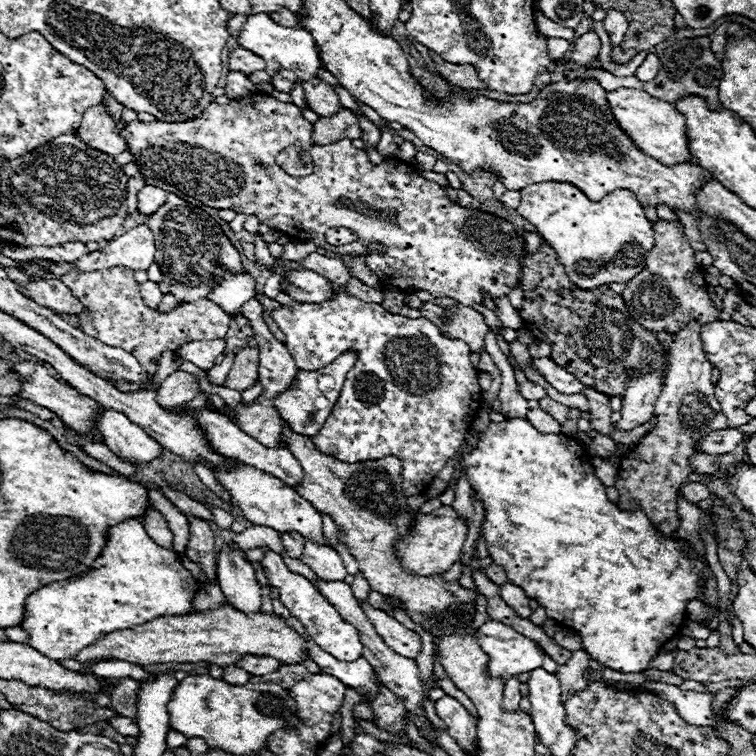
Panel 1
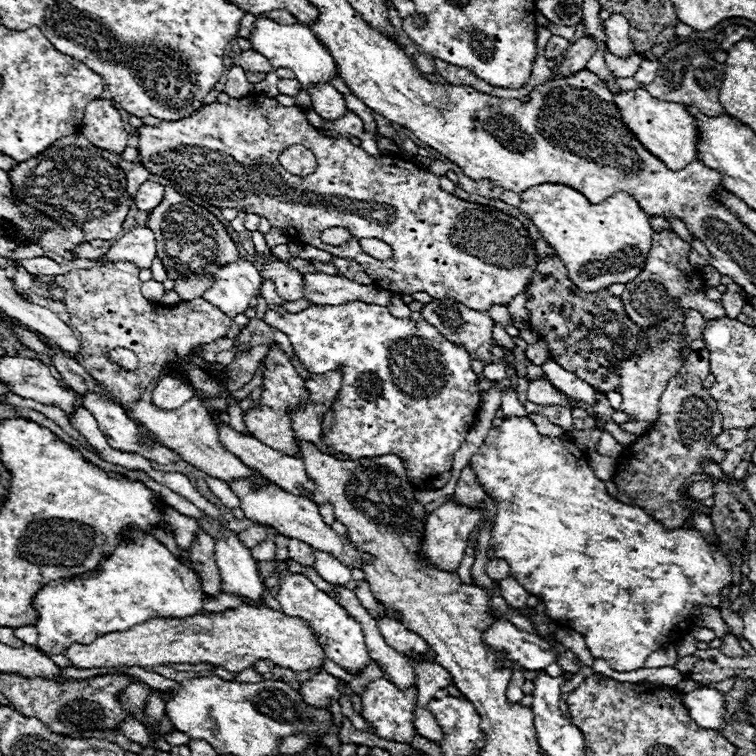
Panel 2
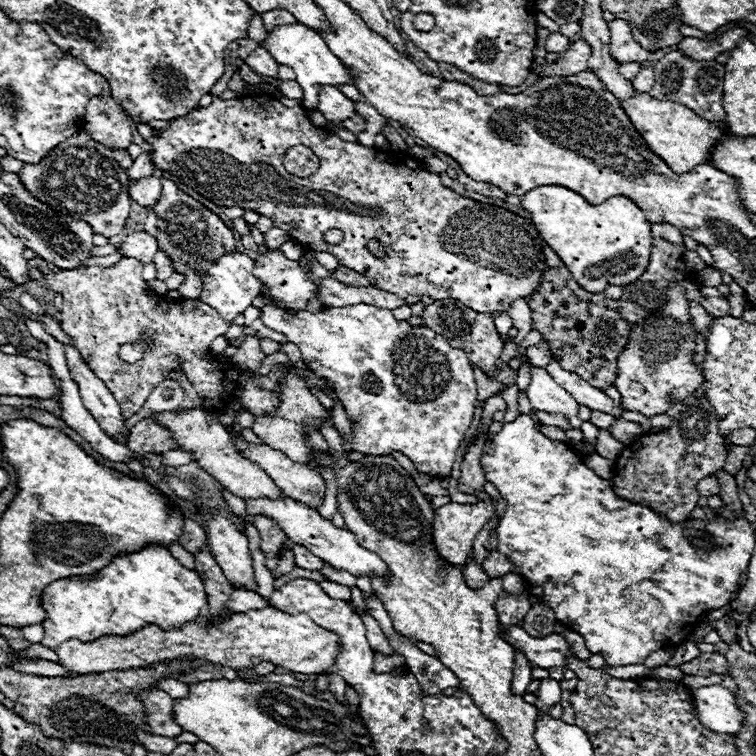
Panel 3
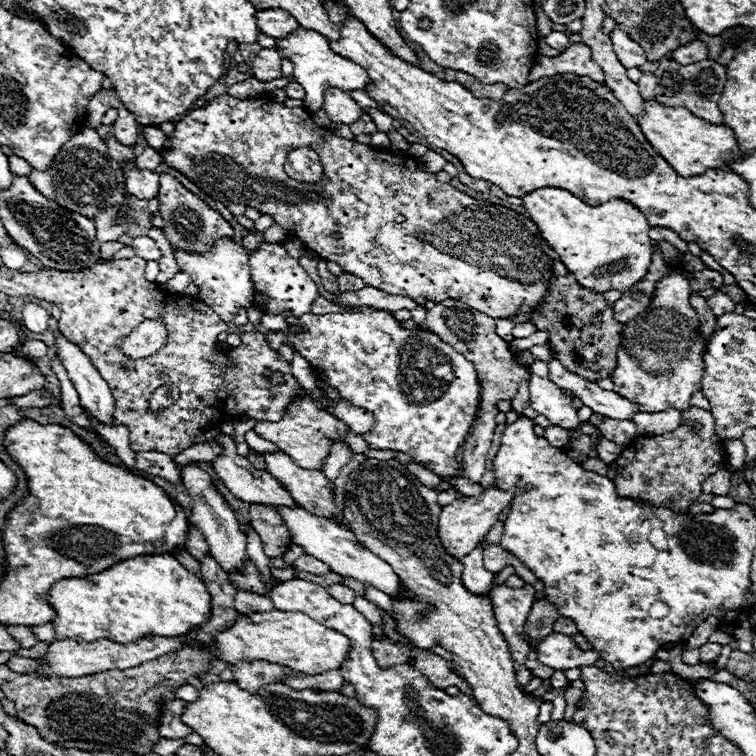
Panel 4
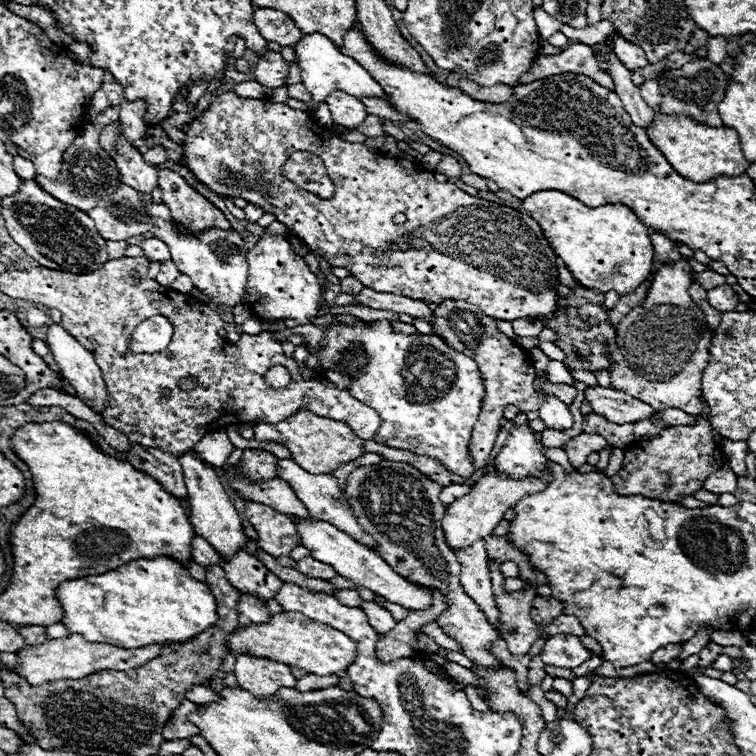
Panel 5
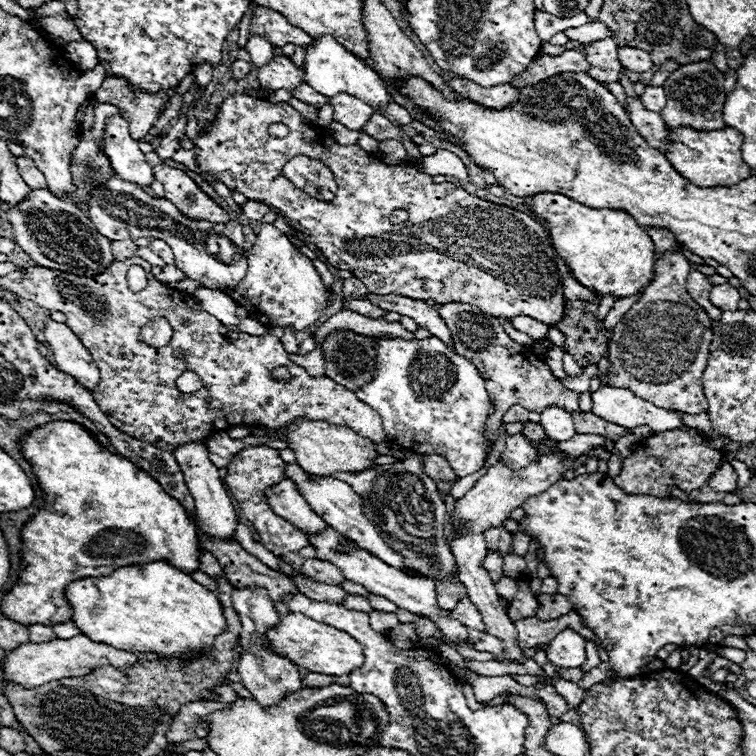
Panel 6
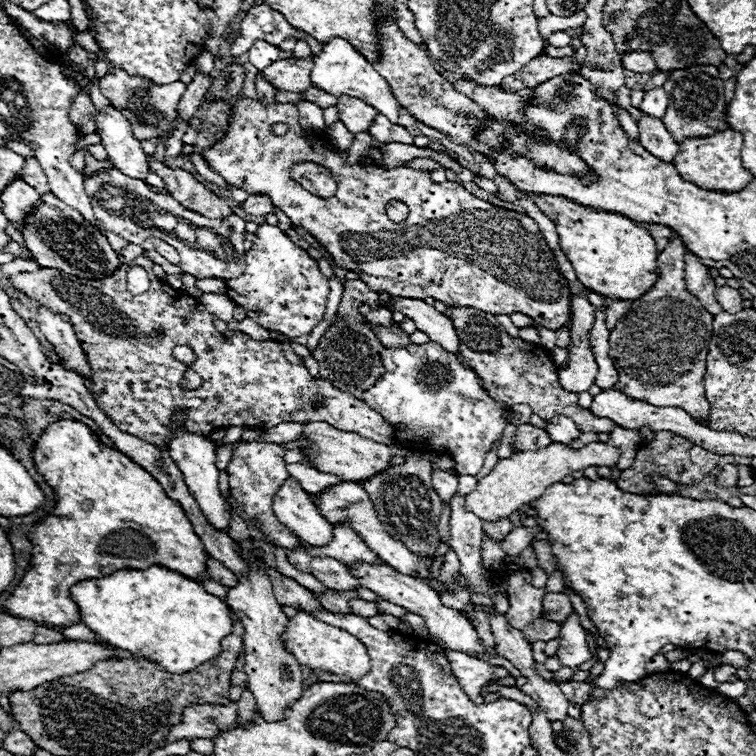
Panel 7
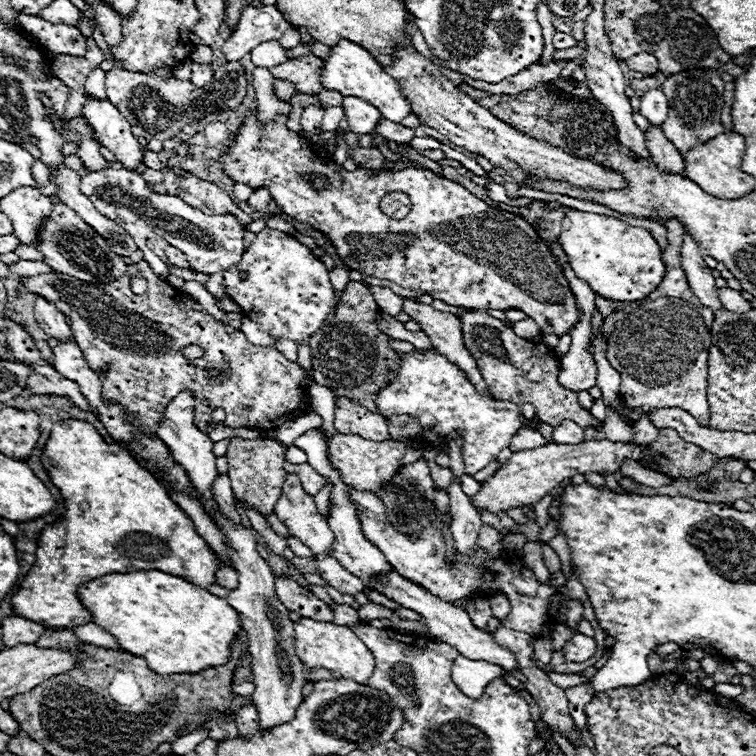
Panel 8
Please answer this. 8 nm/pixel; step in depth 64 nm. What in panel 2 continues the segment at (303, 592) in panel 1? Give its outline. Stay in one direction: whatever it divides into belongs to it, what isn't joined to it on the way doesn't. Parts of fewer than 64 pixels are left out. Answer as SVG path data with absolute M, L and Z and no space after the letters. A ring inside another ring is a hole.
M286 572L280 578L280 590L274 596L280 602L280 608L286 616L300 616L302 620L306 620L316 634L322 636L322 640L326 642L326 656L338 664L340 668L344 668L350 674L360 674L372 660L368 656L368 648L364 642L364 632L362 626L348 616L348 612L334 600L330 598L326 592L318 590L310 578L302 576L302 574L290 574Z

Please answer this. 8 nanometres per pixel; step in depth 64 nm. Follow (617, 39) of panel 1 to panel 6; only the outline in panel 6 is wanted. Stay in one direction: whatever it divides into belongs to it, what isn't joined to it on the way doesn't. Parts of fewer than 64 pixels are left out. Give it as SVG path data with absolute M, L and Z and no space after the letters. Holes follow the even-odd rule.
M618 48L618 60L626 70L632 72L646 72L652 70L652 58L648 52L640 50L640 48Z

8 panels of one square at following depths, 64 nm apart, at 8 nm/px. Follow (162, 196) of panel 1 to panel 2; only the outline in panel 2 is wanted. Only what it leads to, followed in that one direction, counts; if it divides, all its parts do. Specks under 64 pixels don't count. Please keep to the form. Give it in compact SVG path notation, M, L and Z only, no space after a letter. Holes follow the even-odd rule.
M146 180L146 182L140 184L140 188L138 188L136 198L134 198L134 204L136 204L140 210L152 212L152 208L156 208L162 198L164 198L164 186L158 184L158 182Z

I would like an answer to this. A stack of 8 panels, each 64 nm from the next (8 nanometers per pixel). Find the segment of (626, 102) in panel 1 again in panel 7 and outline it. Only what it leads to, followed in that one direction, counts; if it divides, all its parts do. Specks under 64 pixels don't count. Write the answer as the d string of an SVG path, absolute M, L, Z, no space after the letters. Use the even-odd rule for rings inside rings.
M724 130L708 138L688 138L680 144L680 152L676 156L676 170L680 176L700 188L708 188L714 192L738 192L740 188L746 188L748 182L754 180L754 176L742 168L740 150L742 150L744 138L736 130Z

